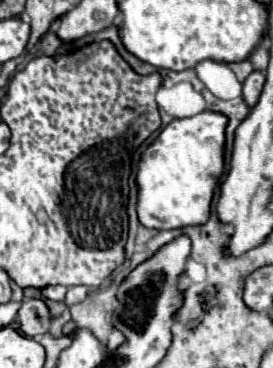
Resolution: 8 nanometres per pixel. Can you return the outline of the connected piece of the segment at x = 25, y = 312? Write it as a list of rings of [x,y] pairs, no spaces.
[[[27,299],[23,303],[23,307],[19,309],[17,321],[21,323],[21,331],[27,337],[35,337],[35,335],[43,335],[49,331],[51,313],[49,313],[49,307],[45,305],[45,301]]]

